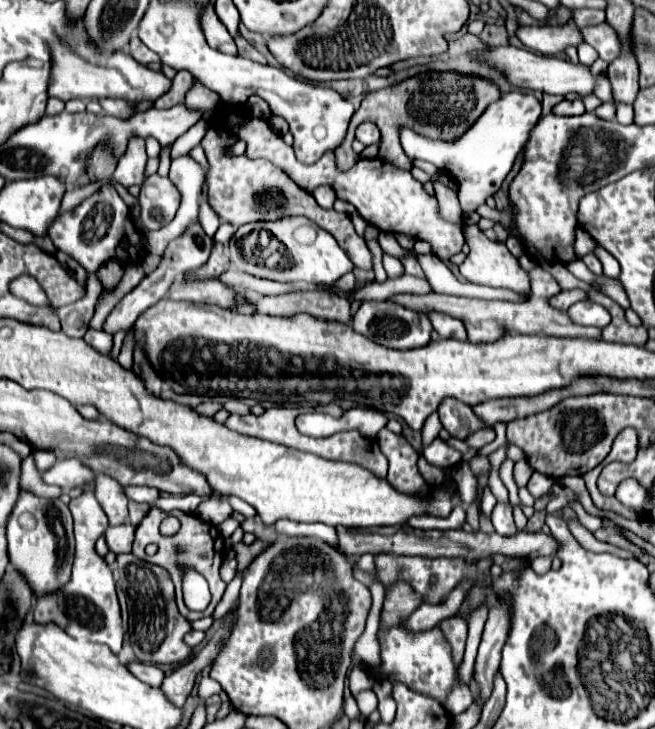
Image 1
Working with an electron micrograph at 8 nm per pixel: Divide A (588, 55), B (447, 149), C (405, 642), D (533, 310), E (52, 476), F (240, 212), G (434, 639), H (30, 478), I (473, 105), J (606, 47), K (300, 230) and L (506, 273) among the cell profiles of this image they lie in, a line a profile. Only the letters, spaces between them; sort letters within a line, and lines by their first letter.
A
B
C G
D
E
F
H
I
J
K
L

